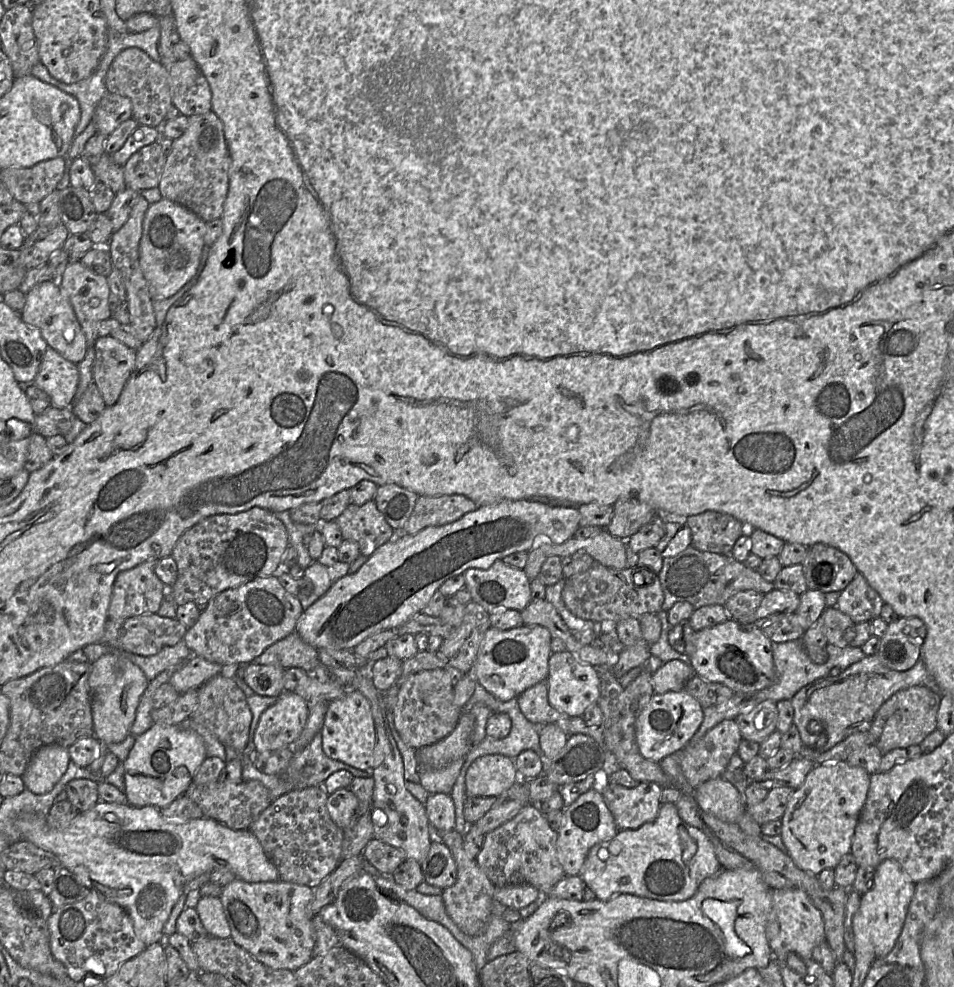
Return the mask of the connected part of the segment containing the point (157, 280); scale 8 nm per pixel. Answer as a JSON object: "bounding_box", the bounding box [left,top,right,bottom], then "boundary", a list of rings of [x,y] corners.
{"bounding_box":[139,198,207,300],"boundary":[[[162,198],[149,204],[139,244],[139,262],[153,300],[177,293],[196,274],[205,245],[207,224],[186,207]]]}

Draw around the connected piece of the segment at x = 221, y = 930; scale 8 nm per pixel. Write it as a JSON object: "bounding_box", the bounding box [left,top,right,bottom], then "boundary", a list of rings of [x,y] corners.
{"bounding_box":[195,896,231,938],"boundary":[[[201,896],[195,908],[210,936],[217,938],[228,938],[231,936],[221,897]]]}

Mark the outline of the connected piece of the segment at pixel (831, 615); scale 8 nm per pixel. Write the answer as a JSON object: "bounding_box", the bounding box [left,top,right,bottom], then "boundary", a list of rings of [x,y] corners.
{"bounding_box":[822,607,856,648],"boundary":[[[826,607],[822,613],[823,633],[828,643],[839,648],[848,647],[856,636],[856,623],[837,607]]]}

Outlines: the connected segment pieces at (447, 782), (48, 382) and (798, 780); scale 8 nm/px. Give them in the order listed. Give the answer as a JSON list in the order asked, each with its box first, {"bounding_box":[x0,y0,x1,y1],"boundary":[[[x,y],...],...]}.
[{"bounding_box":[418,757,465,794],"boundary":[[[462,757],[440,769],[434,769],[432,767],[419,763],[418,773],[420,775],[420,784],[430,794],[451,794],[464,761],[465,757]]]},{"bounding_box":[33,346,79,408],"boundary":[[[48,346],[33,383],[46,392],[51,406],[71,408],[79,384],[78,366]]]},{"bounding_box":[750,756,815,791],"boundary":[[[795,756],[785,767],[768,770],[760,778],[750,781],[769,791],[778,787],[790,787],[796,790],[804,783],[806,776],[814,767],[815,763],[812,760]]]}]

